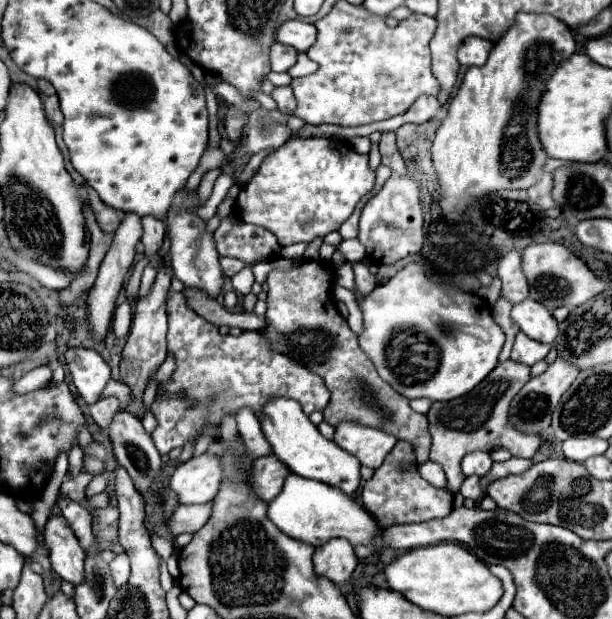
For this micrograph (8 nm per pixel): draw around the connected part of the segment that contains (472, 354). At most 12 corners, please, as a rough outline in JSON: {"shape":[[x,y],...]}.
{"shape":[[410,263],[364,297],[360,347],[408,399],[498,365],[490,307]]}

